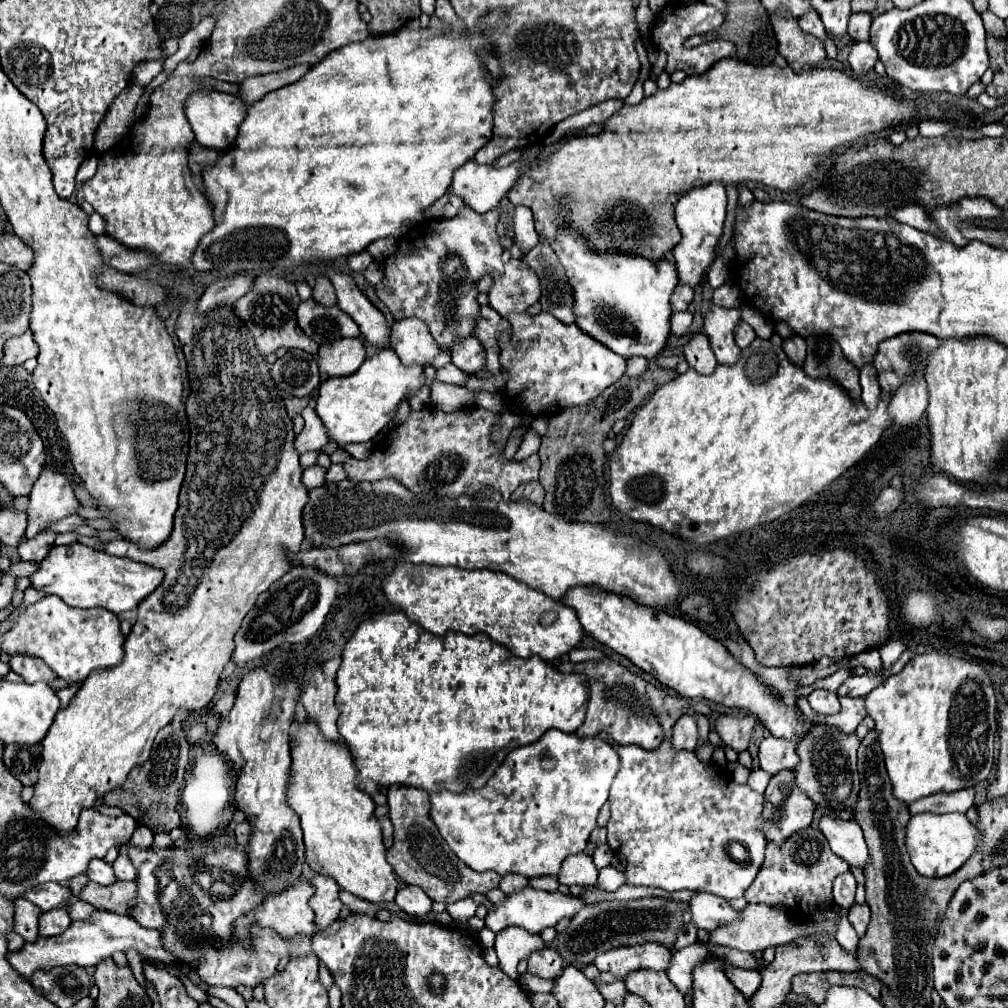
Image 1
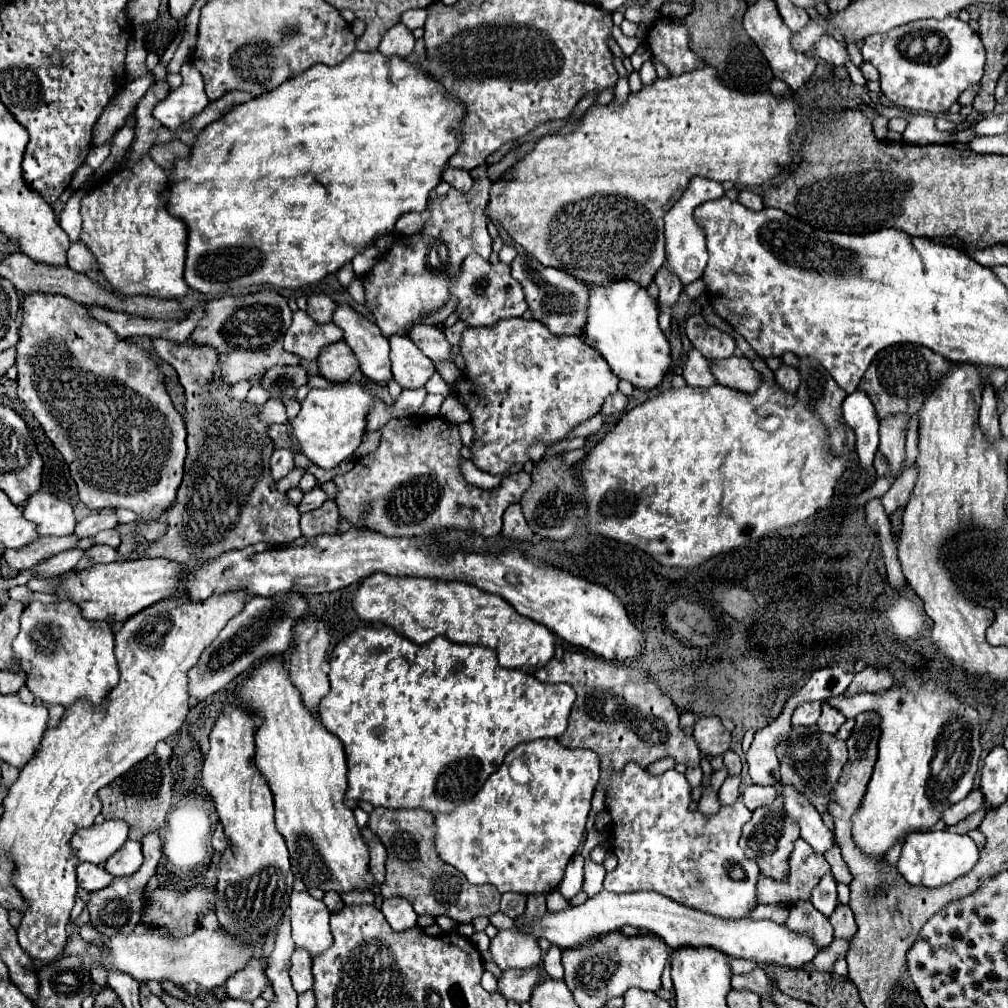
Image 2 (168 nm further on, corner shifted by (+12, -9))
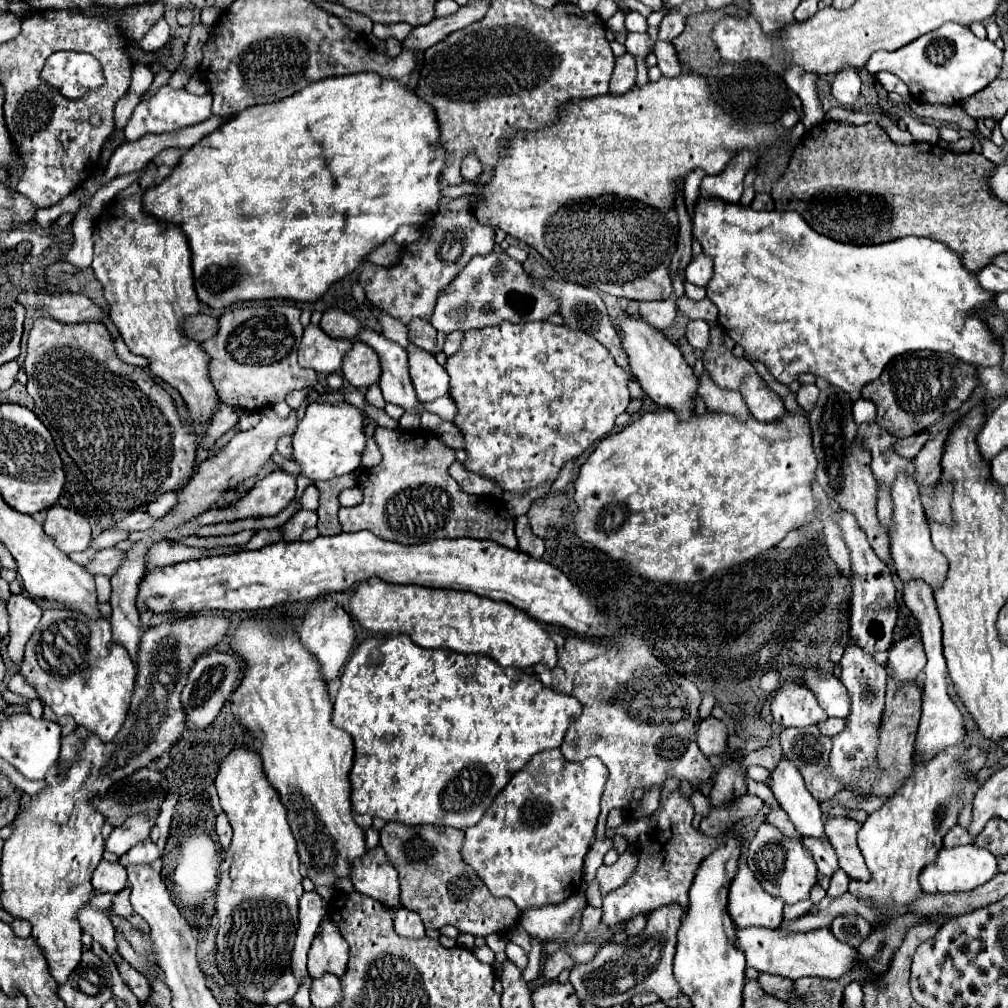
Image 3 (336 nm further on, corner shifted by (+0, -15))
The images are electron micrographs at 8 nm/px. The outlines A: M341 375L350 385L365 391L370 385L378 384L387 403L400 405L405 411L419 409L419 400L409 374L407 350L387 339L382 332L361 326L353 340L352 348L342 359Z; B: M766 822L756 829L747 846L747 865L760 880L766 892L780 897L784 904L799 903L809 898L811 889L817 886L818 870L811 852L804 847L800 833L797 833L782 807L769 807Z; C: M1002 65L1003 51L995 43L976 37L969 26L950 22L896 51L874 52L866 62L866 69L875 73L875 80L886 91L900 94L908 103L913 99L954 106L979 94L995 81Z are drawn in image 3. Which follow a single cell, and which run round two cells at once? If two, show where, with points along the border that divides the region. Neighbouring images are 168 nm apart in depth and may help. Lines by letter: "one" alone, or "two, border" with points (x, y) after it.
A: two, border (355, 340), (364, 342), (378, 357), (380, 368), (378, 383)
B: two, border (766, 822), (782, 829), (790, 837), (800, 839)
C: two, border (875, 73), (885, 70), (894, 74), (907, 87), (912, 98)

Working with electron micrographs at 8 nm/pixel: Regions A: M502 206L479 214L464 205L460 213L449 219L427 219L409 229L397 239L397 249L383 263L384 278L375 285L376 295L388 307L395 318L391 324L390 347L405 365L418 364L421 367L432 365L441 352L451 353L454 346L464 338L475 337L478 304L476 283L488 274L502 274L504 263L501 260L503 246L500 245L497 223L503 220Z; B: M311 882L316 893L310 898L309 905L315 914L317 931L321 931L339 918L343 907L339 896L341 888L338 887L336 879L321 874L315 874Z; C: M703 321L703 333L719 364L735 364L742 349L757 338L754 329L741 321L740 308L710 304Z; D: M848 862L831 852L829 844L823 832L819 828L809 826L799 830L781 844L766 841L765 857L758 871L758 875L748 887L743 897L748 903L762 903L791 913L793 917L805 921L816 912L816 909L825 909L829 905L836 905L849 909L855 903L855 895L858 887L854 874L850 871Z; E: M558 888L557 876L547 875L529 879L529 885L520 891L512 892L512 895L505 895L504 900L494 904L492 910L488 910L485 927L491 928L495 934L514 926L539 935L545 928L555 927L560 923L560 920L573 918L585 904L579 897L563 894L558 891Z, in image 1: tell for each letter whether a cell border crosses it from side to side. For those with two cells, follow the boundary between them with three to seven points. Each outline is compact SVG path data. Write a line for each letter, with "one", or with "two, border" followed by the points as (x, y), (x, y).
A: two, border (395, 320), (406, 316), (417, 317), (427, 326), (429, 334), (441, 350)
B: one
C: two, border (741, 321), (733, 330), (735, 343), (741, 349)
D: two, border (849, 871), (843, 871), (833, 881), (833, 904)
E: two, border (529, 885), (537, 889), (557, 891)

